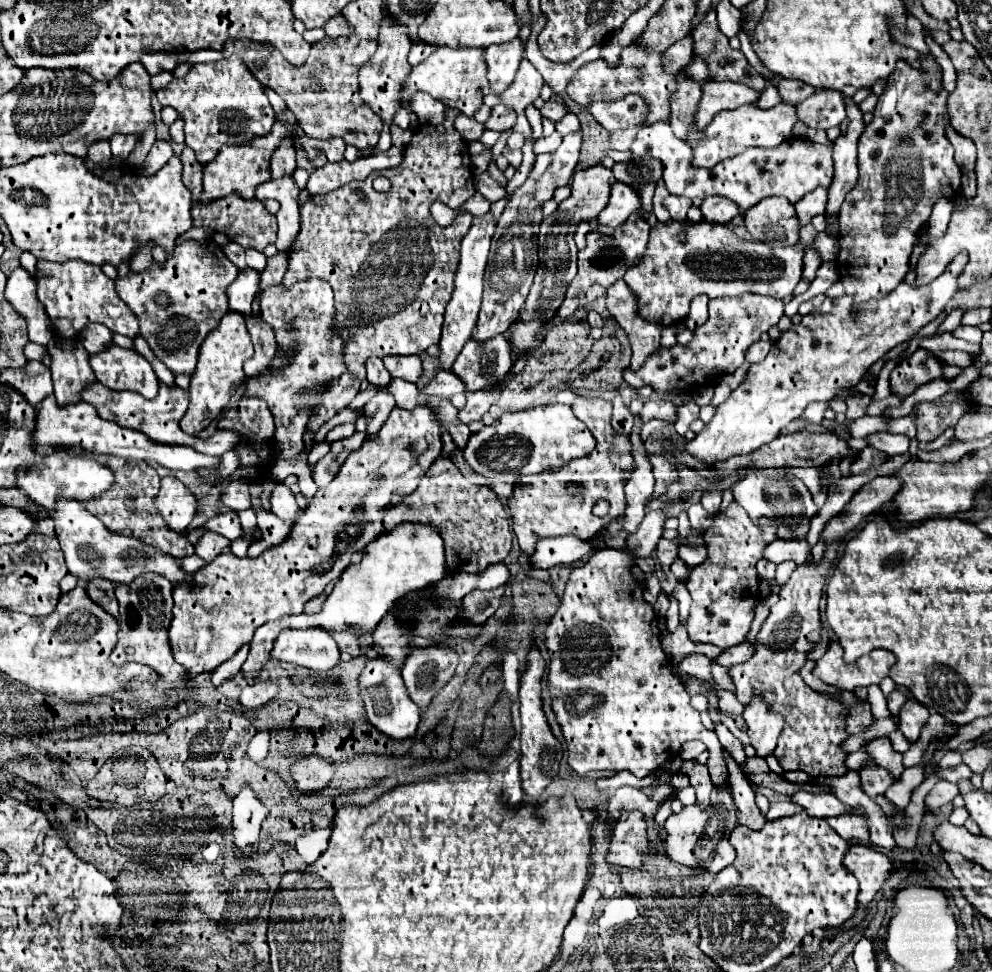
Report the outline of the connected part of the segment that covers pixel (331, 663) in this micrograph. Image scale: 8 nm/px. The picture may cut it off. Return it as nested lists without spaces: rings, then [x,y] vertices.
[[[320,628],[286,630],[278,642],[274,642],[272,658],[310,670],[332,670],[340,664],[340,648],[336,640]]]

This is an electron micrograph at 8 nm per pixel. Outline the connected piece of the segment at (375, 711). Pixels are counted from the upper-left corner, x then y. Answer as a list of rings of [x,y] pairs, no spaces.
[[[386,614],[382,624],[378,624],[378,628],[374,630],[372,638],[376,644],[382,646],[384,658],[370,660],[360,674],[360,694],[364,698],[368,718],[388,738],[394,738],[394,740],[412,738],[418,730],[420,714],[418,714],[418,708],[414,708],[414,704],[406,692],[406,686],[402,682],[402,676],[400,676],[400,668],[410,650],[408,640],[412,636],[410,636],[410,632],[406,632],[406,628],[402,628],[402,624],[398,624],[398,620],[394,620],[394,616]]]

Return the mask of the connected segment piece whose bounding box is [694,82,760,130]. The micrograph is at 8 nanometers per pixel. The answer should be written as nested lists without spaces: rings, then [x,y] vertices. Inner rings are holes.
[[[708,82],[702,86],[702,98],[698,102],[696,114],[694,114],[694,128],[702,130],[710,120],[722,112],[732,110],[742,104],[754,104],[758,100],[758,92],[752,88],[746,88],[746,84],[738,82]]]

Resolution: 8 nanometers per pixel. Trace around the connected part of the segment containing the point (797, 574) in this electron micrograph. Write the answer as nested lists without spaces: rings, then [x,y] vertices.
[[[840,536],[832,544],[828,544],[820,562],[810,560],[808,564],[802,564],[792,572],[790,582],[778,594],[778,602],[770,608],[770,616],[754,638],[752,658],[728,670],[736,686],[736,700],[740,704],[746,706],[750,704],[752,696],[760,696],[772,708],[772,712],[780,712],[784,716],[784,728],[774,756],[786,772],[802,770],[814,776],[844,776],[846,772],[850,772],[850,768],[846,766],[848,752],[842,748],[842,742],[846,740],[846,706],[838,700],[820,696],[804,684],[798,672],[794,672],[794,668],[804,666],[806,652],[820,638],[818,604],[828,570],[836,562],[838,548],[844,538],[846,536]]]

